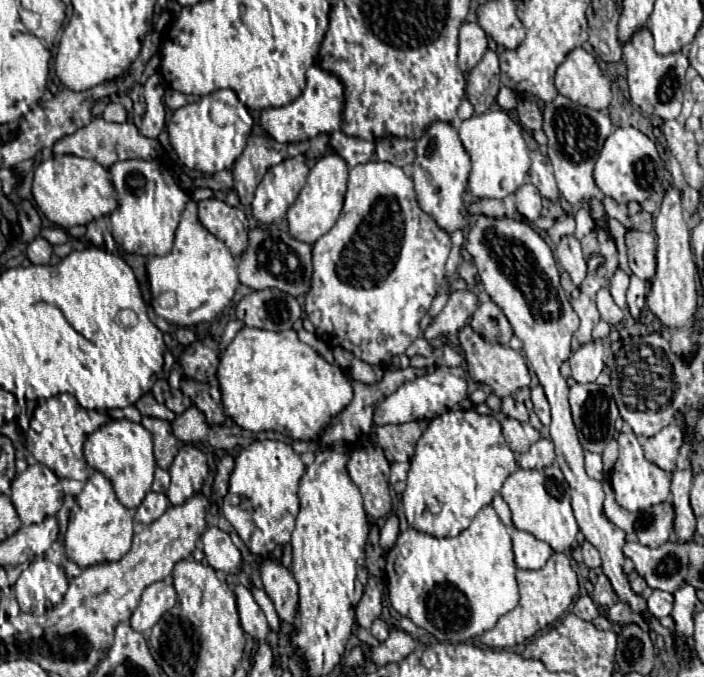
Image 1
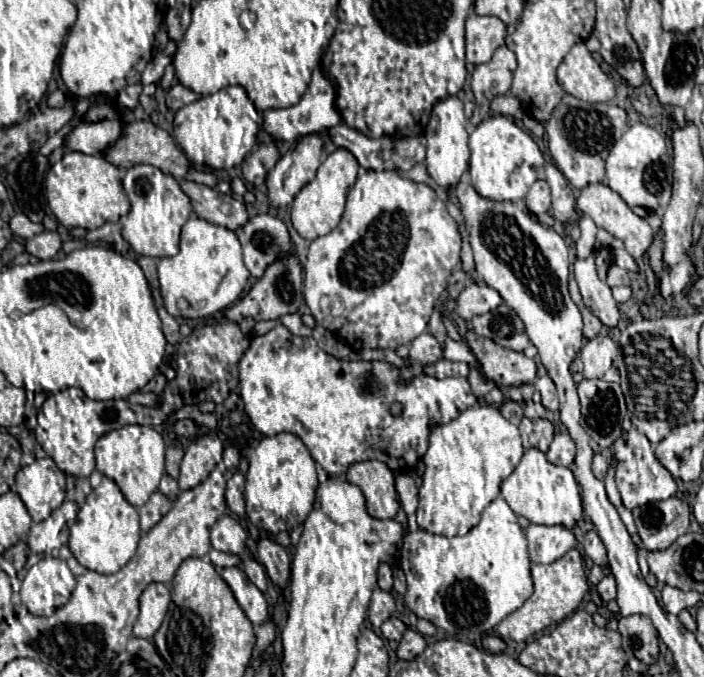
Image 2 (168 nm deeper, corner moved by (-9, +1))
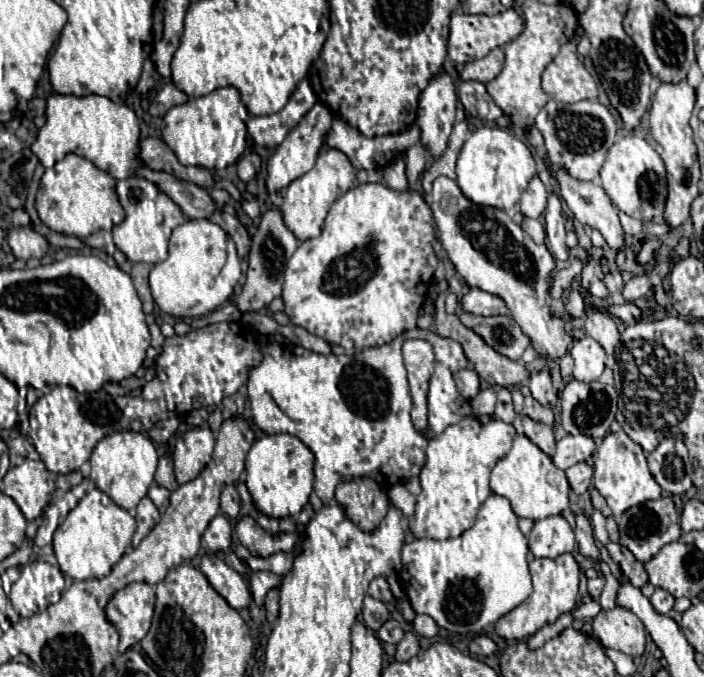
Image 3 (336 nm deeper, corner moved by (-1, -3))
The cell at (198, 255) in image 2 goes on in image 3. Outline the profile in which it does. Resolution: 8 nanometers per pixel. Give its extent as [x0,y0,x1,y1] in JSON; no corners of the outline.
[150,219,242,317]

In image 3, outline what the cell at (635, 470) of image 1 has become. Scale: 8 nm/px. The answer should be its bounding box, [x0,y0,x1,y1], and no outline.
[594,431,662,517]

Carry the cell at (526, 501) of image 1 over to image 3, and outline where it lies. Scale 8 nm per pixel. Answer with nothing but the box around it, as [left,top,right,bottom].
[490,435,570,521]

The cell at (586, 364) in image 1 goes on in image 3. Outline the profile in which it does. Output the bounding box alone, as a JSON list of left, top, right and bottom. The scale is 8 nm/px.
[570,337,606,381]

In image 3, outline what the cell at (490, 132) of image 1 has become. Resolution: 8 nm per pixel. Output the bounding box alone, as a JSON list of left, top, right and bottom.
[456,125,536,211]

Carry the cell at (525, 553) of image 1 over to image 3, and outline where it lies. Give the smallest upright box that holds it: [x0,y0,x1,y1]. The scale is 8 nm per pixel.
[528,515,576,559]

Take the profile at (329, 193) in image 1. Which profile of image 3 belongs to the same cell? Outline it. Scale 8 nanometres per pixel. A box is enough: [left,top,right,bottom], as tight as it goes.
[280,149,356,241]

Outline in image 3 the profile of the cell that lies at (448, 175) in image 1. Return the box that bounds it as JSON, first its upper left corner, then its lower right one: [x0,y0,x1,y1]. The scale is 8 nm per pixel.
[418,73,456,159]

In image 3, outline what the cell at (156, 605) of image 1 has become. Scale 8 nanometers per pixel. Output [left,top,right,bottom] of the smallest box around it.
[106,583,156,651]

